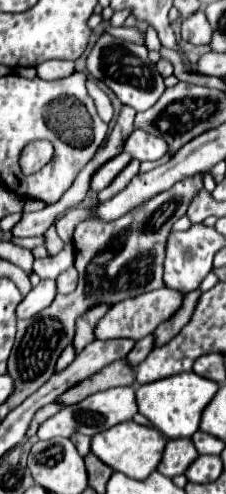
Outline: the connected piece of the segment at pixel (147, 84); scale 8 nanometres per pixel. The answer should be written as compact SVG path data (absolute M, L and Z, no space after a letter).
M103 32L87 56L87 72L93 78L105 82L123 104L133 106L137 112L147 110L151 104L155 104L159 94L165 90L163 76L157 74L155 64L151 64L147 52L149 52L147 46L125 42Z

